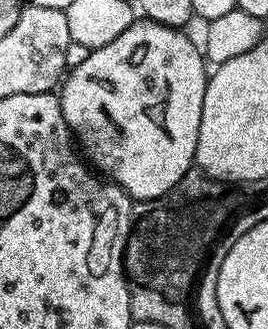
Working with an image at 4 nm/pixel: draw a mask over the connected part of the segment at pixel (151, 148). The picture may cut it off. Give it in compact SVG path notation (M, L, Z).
M133 20L126 28L126 32L122 32L122 36L110 40L110 44L106 44L102 48L89 50L86 60L82 60L82 64L73 66L67 71L66 77L63 79L62 85L58 90L62 116L66 116L66 124L71 128L72 137L78 143L83 157L105 179L111 180L116 185L121 186L128 193L128 197L133 200L141 198L142 201L148 202L151 198L160 198L163 194L170 193L187 176L188 169L193 169L196 160L198 128L202 120L202 100L206 96L210 74L207 69L204 71L206 59L201 47L197 43L195 46L184 33L183 29L175 26L163 26L157 22L149 22L147 20Z

